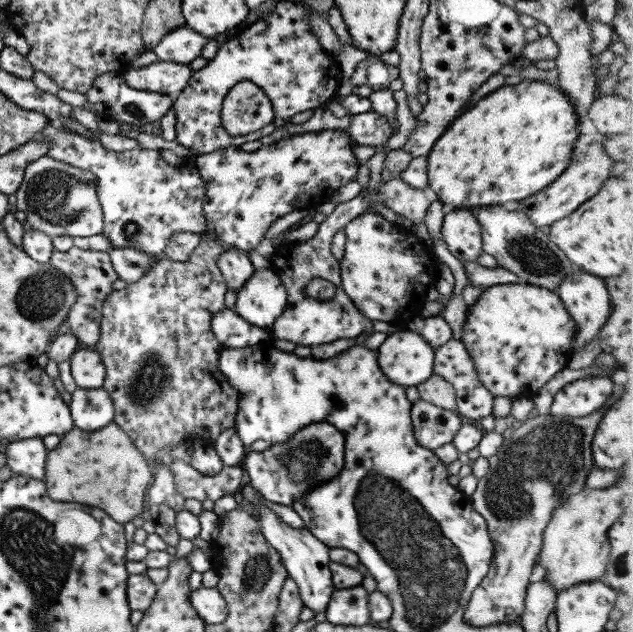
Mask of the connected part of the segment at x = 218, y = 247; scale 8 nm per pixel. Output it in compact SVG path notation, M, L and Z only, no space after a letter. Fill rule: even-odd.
M203 233L200 244L186 262L152 266L138 282L113 290L103 304L99 341L83 346L98 351L103 360L106 369L103 389L112 397L114 422L128 432L151 463L162 453L182 444L212 446L220 432L236 426L241 394L219 369L219 352L224 347L211 329L212 315L226 308L227 282L217 265L225 247L210 233Z

